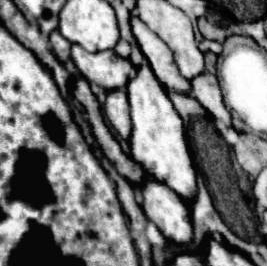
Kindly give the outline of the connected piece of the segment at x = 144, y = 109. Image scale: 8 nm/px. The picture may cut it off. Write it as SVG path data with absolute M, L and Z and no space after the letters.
M148 63L136 69L136 75L128 81L126 91L128 91L130 117L132 117L132 135L130 135L132 159L138 165L142 165L142 169L150 177L174 189L184 201L192 201L196 197L196 171L186 143L184 123L182 117L176 113L168 93L154 77Z

